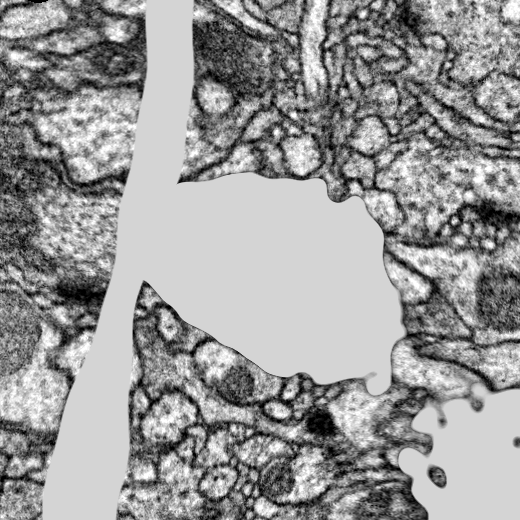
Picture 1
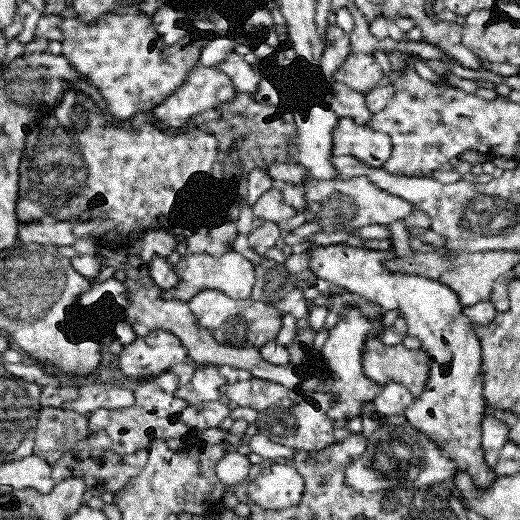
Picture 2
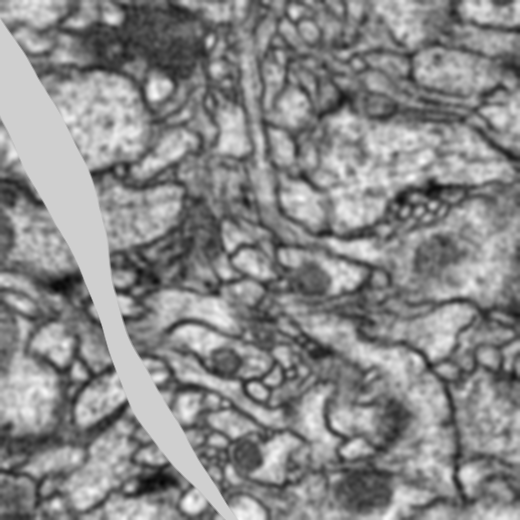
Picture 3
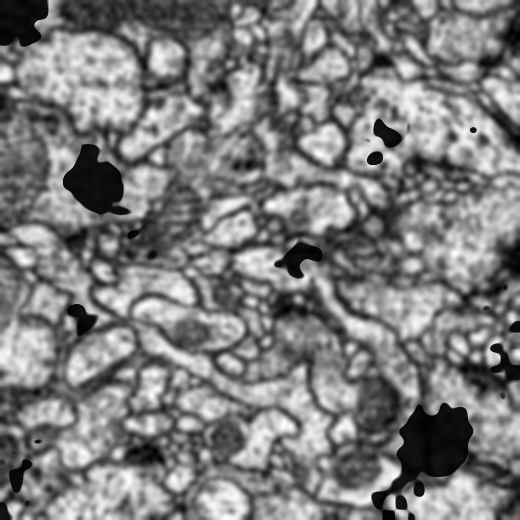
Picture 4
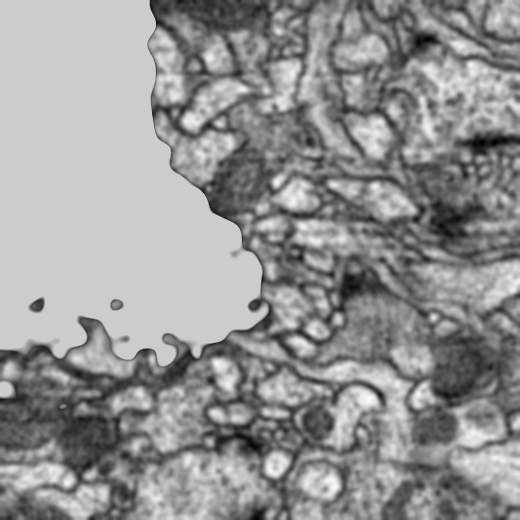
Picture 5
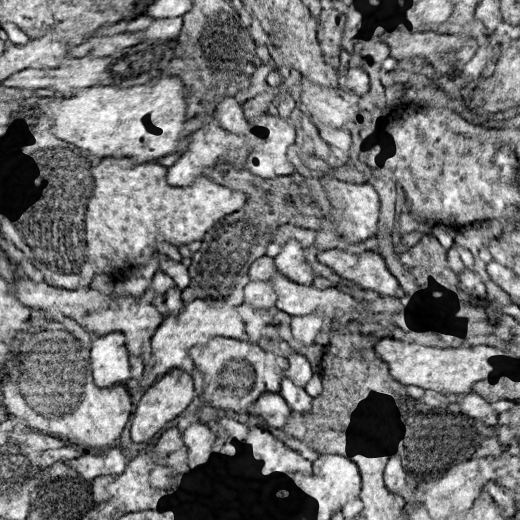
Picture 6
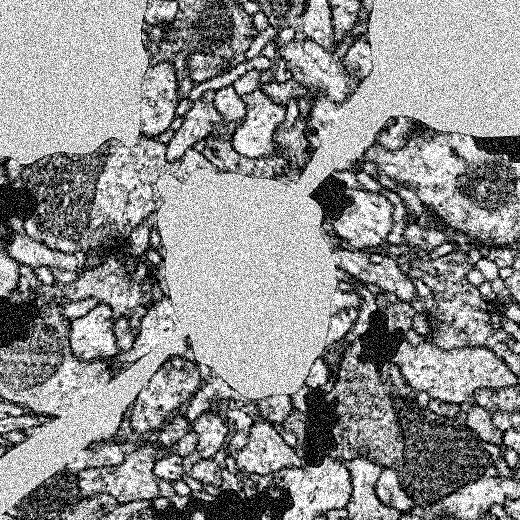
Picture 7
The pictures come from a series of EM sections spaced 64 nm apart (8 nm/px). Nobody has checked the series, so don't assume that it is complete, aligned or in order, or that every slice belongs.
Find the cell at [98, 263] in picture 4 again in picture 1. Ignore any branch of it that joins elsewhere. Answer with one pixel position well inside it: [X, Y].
[169, 327]

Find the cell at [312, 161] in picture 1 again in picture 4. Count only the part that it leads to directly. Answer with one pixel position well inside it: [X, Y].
[244, 109]

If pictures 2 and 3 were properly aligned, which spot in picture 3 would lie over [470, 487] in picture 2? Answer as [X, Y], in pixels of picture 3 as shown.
[445, 519]

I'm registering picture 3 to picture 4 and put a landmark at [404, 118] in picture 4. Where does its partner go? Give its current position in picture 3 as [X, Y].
[378, 157]

